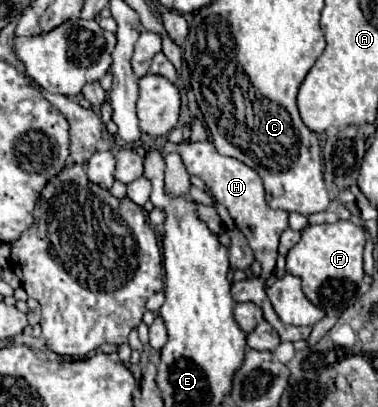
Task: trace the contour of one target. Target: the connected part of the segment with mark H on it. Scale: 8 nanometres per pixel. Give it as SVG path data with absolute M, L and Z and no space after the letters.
M205 140L205 142L183 142L179 144L177 150L185 162L185 168L189 174L199 176L211 190L211 194L217 198L217 202L221 202L235 226L239 226L239 230L247 236L249 246L255 254L255 260L261 264L261 278L267 280L275 268L277 262L277 246L279 246L279 236L281 232L289 226L287 222L287 212L285 210L273 210L269 208L269 204L265 202L265 192L263 192L263 184L261 178L255 170L251 170L249 166L245 166L243 162L229 158L229 156L221 156L217 154L215 146Z

